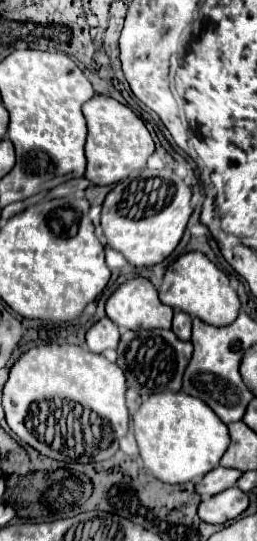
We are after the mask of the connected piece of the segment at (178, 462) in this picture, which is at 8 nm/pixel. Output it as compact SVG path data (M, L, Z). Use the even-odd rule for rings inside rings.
M155 393L133 415L135 439L143 465L165 483L187 483L215 469L227 451L231 437L227 425L201 399L187 393Z

